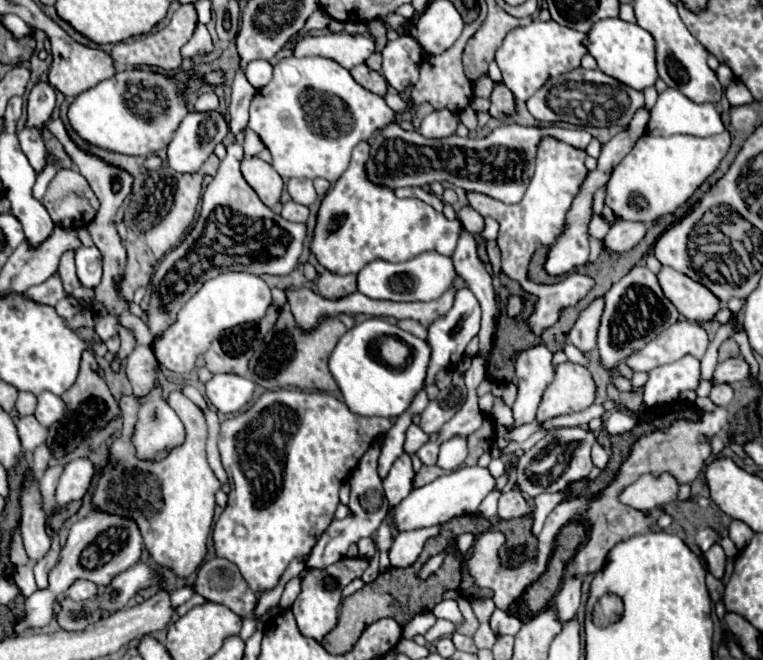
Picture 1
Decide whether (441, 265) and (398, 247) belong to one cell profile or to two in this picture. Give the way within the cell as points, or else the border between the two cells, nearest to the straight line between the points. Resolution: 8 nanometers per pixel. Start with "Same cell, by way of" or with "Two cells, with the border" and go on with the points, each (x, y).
Two cells, with the border (357, 275), (365, 265), (372, 263), (374, 260), (385, 260), (393, 263), (407, 262), (424, 252), (433, 251), (442, 256), (451, 257)

